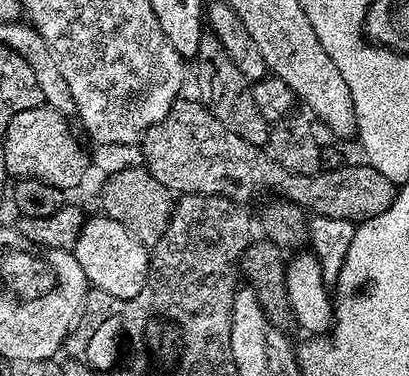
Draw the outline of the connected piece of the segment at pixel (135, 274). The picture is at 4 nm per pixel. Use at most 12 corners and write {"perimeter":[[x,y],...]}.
{"perimeter":[[90,216],[72,252],[90,286],[135,299],[150,250],[123,223]]}

